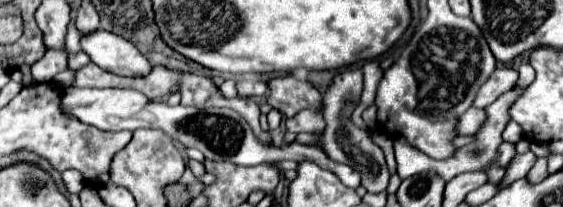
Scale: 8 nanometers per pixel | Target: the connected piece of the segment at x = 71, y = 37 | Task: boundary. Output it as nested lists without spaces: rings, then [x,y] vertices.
[[[71,20],[69,24],[69,32],[67,32],[67,52],[79,52],[81,46],[79,46],[79,32]]]

